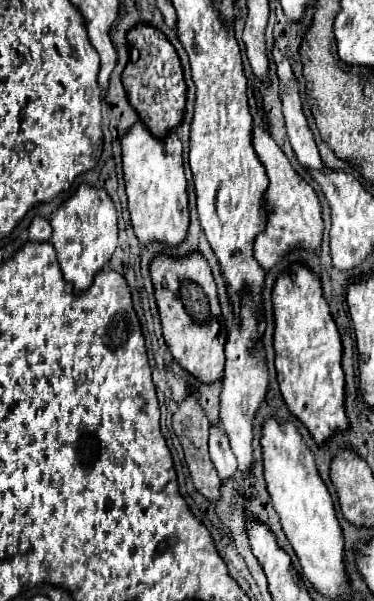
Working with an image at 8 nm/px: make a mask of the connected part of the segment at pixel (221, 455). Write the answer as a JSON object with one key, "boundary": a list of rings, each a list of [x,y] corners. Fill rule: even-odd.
{"boundary":[[[220,426],[210,428],[210,458],[216,466],[216,472],[222,484],[236,474],[236,458],[230,450],[226,432]]]}

